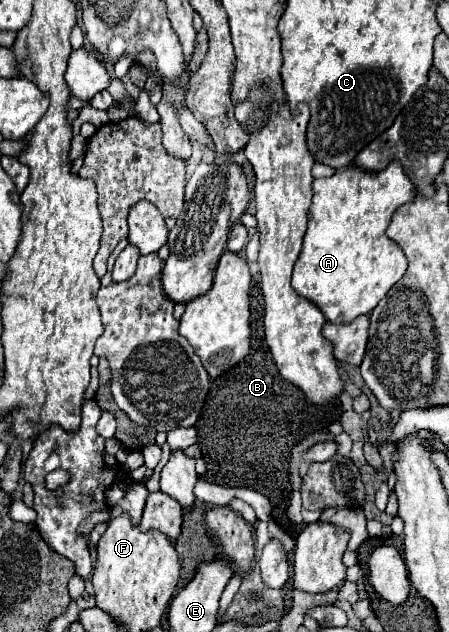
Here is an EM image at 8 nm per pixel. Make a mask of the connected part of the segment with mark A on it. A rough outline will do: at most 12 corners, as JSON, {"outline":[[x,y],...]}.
{"outline":[[400,160],[314,180],[292,286],[328,322],[406,274],[386,236],[418,192]]}

